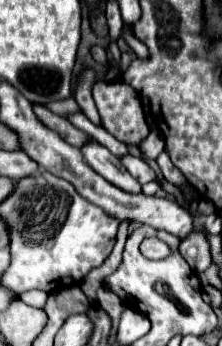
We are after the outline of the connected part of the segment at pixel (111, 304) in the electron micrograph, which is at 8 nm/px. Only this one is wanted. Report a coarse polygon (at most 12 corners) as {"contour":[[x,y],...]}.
{"contour":[[104,287],[98,289],[98,305],[114,321],[116,329],[122,301]]}

